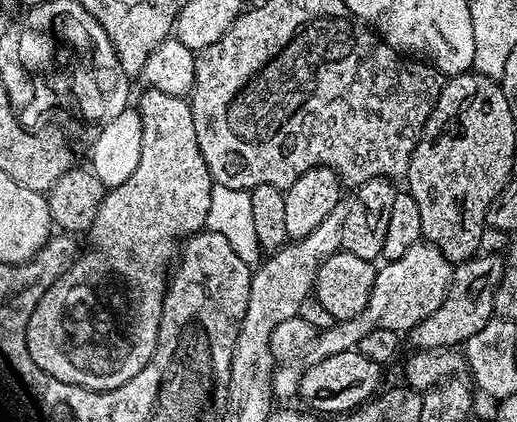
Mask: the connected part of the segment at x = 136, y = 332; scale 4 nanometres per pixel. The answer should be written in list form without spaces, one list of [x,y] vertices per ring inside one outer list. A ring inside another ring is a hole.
[[[149,87],[141,95],[139,110],[143,149],[135,173],[131,173],[123,185],[108,188],[87,232],[93,248],[74,267],[72,264],[45,296],[40,296],[29,318],[28,342],[41,368],[64,383],[97,391],[116,391],[135,379],[153,360],[167,288],[165,270],[174,266],[183,240],[206,226],[211,208],[213,174],[203,159],[199,137],[195,135],[195,117],[188,98]]]

